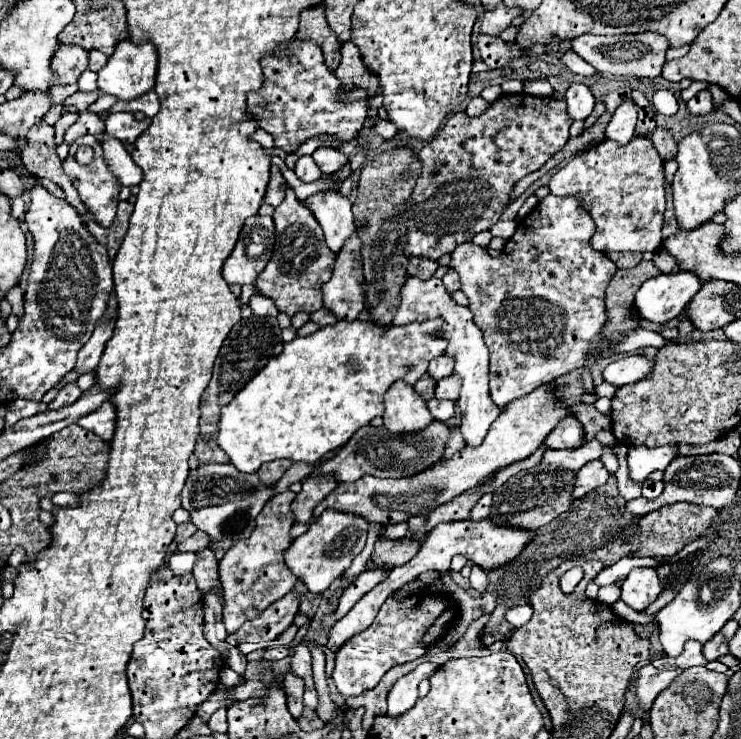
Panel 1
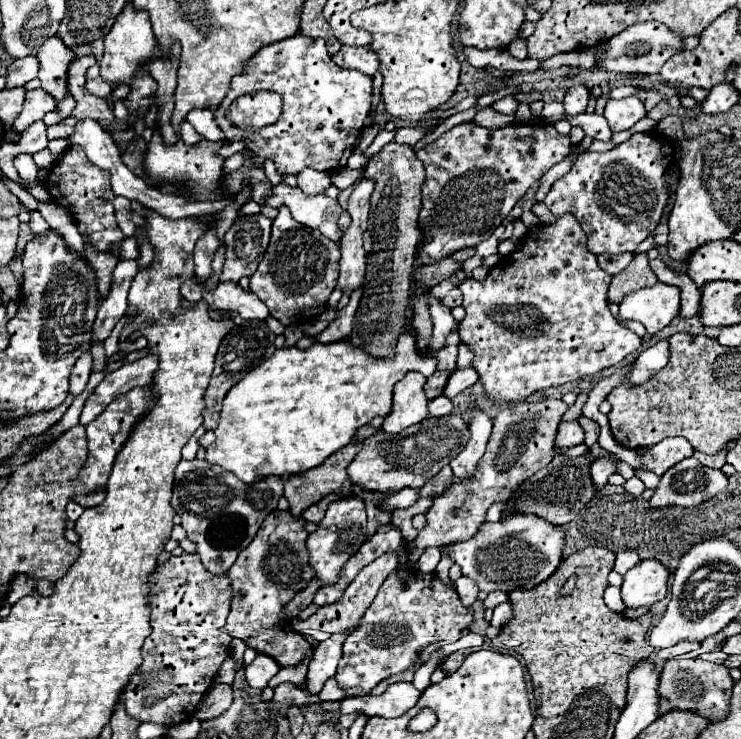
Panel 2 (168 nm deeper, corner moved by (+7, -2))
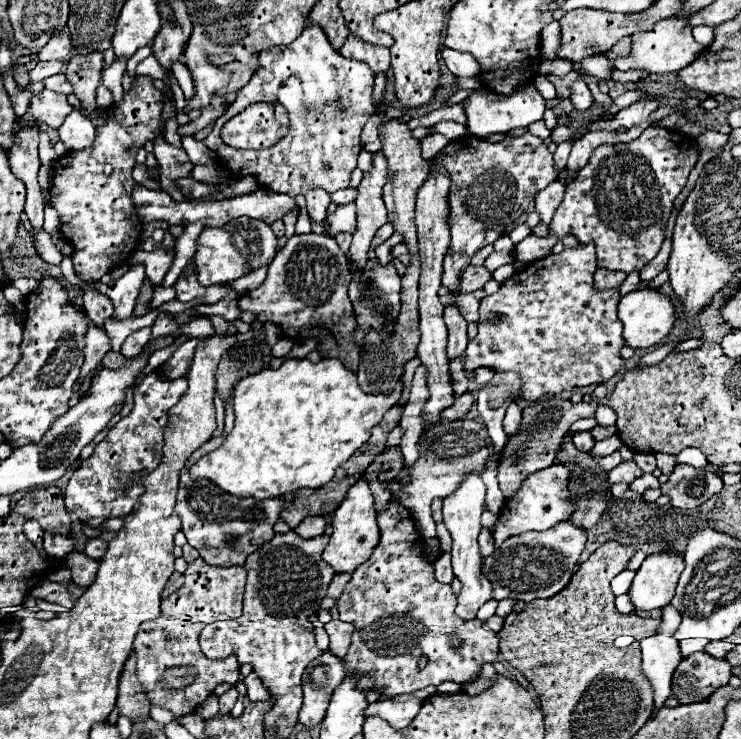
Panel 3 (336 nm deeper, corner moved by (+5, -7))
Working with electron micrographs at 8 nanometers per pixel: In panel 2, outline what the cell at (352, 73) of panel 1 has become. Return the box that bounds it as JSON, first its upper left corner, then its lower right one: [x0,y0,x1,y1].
[332,45,380,75]

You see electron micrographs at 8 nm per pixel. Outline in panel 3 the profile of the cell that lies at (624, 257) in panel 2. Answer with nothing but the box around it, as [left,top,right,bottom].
[594,268,626,290]

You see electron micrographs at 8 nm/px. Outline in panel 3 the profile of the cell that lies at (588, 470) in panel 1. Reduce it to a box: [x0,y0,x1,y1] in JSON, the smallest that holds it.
[608,462,642,484]

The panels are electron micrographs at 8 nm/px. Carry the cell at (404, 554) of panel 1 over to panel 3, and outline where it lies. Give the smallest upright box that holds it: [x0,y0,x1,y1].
[434,554,454,584]

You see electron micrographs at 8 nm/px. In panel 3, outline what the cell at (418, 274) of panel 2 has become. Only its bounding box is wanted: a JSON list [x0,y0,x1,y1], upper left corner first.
[460,266,492,294]

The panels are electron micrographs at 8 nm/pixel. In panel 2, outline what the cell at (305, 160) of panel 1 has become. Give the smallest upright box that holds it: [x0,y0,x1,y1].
[298,169,330,195]

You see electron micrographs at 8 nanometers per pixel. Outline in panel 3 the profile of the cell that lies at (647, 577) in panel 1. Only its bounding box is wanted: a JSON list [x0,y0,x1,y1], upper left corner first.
[628,552,682,612]

